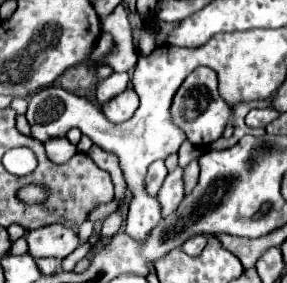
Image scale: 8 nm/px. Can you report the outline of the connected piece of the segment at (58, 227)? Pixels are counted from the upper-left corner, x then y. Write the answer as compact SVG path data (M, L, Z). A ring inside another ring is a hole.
M50 224L46 228L36 228L26 232L26 240L28 240L28 254L34 258L66 258L68 254L72 254L78 244L80 238L72 228L66 228L62 224Z

